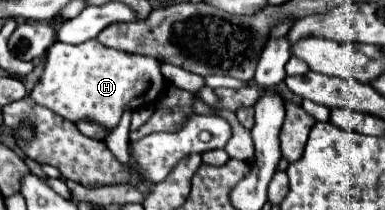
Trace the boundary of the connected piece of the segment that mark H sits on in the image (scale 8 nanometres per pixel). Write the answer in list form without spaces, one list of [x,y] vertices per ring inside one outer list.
[[[97,39],[81,45],[57,41],[47,49],[47,65],[41,79],[33,87],[31,97],[71,123],[91,121],[105,129],[115,129],[125,109],[137,109],[159,99],[165,85],[159,65],[161,63],[153,57],[109,49]]]

